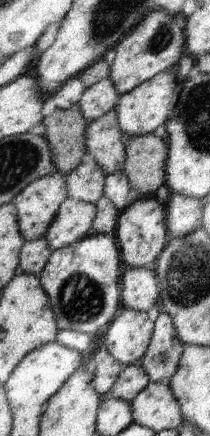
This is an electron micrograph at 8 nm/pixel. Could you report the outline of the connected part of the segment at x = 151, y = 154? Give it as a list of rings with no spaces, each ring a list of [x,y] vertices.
[[[157,134],[130,137],[127,140],[127,161],[124,171],[106,176],[104,195],[123,212],[141,197],[155,195],[161,186],[165,185],[165,164],[168,162],[167,146]]]

